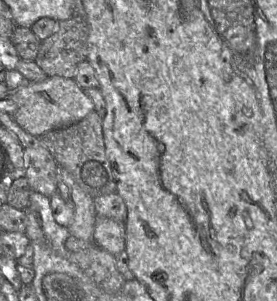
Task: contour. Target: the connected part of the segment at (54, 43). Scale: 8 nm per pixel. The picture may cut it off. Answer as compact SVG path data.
M83 16L59 21L56 31L41 41L34 61L47 76L74 78L78 64L87 59L88 35Z

